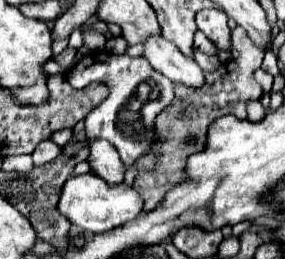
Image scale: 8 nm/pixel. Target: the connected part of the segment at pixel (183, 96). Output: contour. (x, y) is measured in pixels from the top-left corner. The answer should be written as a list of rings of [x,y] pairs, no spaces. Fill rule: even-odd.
[[[239,25],[232,30],[231,41],[232,46],[241,53],[239,59],[233,59],[233,61],[225,63],[215,73],[207,73],[207,83],[201,89],[189,89],[185,85],[175,85],[173,105],[169,105],[157,117],[159,141],[153,145],[151,153],[147,153],[145,157],[141,157],[137,161],[137,179],[133,181],[133,189],[145,199],[145,211],[151,211],[151,209],[159,207],[161,201],[163,201],[163,195],[167,193],[167,189],[187,181],[187,173],[185,173],[187,157],[193,151],[197,153],[197,151],[205,149],[207,127],[209,127],[211,121],[215,121],[217,117],[223,117],[227,113],[231,113],[239,119],[247,119],[247,109],[245,109],[247,101],[261,99],[263,91],[261,91],[261,85],[253,79],[253,73],[261,67],[265,51],[255,47],[253,41],[247,37],[245,29]],[[189,135],[195,137],[193,145],[187,145]]]

